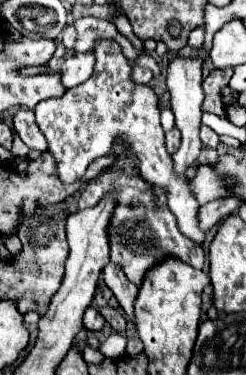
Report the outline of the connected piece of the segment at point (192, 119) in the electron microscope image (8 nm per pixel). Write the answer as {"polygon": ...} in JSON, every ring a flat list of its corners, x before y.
{"polygon":[[173,58,167,66,167,88,171,92,171,110,175,114,175,126,181,130,183,142,181,148,173,154,175,170,177,174,185,176,187,166,193,164,193,158,197,156,197,150,201,150,201,140,199,140,199,126,201,126,201,104,205,100,205,94,201,90,201,60,193,58]]}

